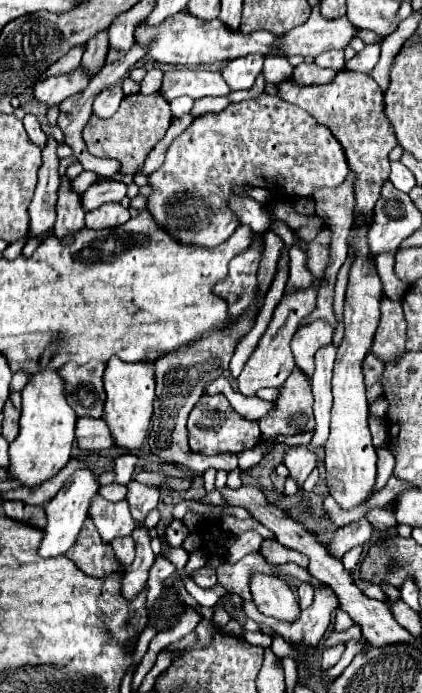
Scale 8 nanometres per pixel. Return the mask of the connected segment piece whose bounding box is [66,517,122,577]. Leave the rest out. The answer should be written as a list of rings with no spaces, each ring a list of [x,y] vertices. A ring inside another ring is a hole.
[[[88,517],[84,521],[84,527],[76,539],[76,543],[68,549],[66,557],[76,563],[80,571],[92,577],[104,577],[108,573],[118,573],[122,571],[114,549],[110,543],[104,543],[100,539],[100,533],[96,531],[92,519]]]

